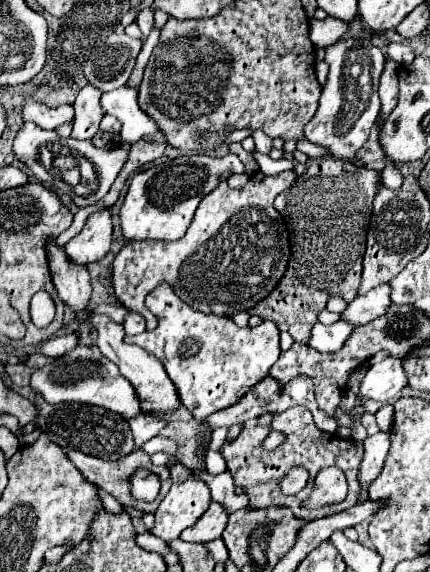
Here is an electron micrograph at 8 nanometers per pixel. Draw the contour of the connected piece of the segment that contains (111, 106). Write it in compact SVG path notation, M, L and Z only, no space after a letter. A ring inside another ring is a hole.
M128 86L116 88L114 92L102 94L102 108L122 122L122 140L138 142L142 136L154 136L158 142L166 142L164 134L156 128L152 118L148 118L138 106L138 90Z

